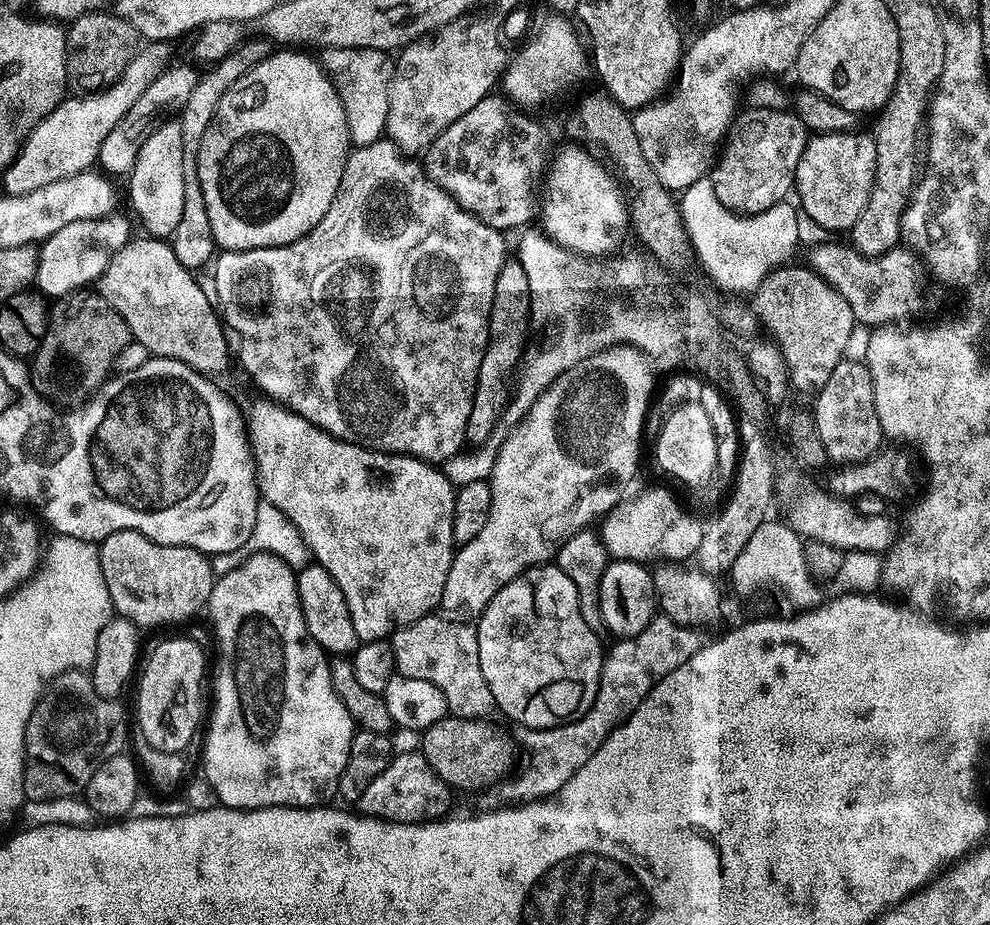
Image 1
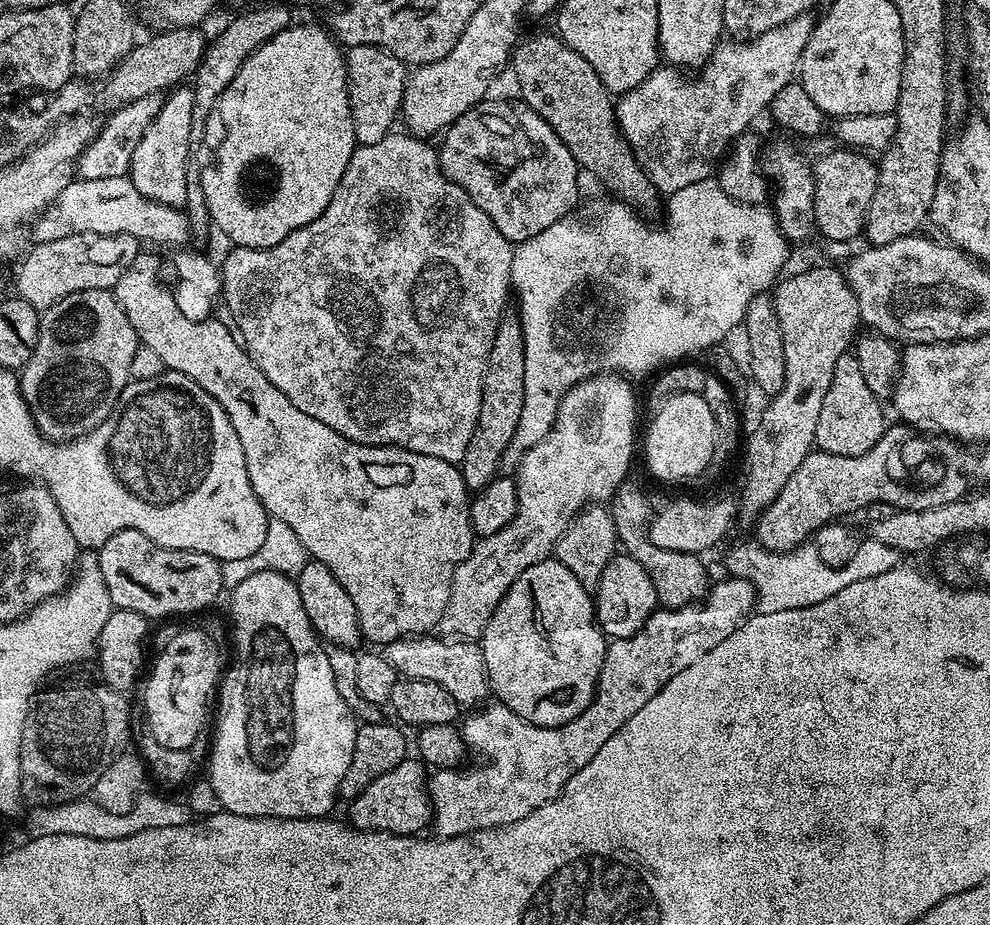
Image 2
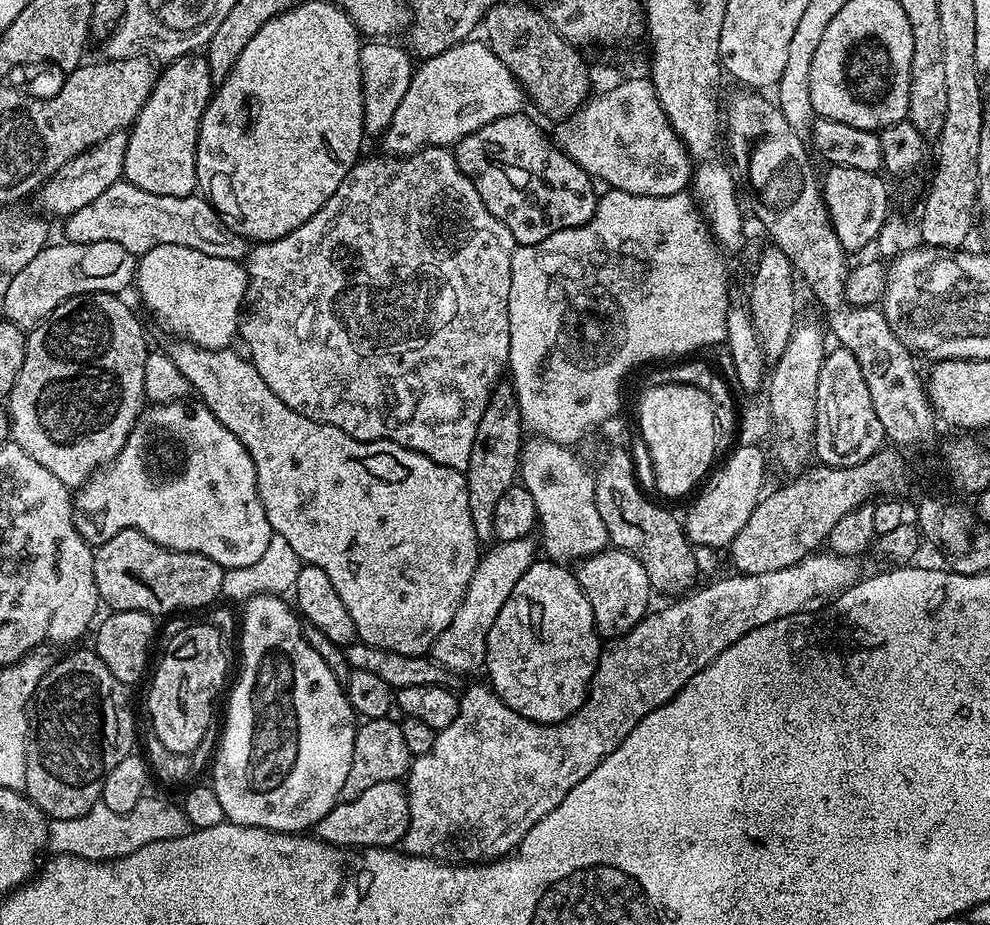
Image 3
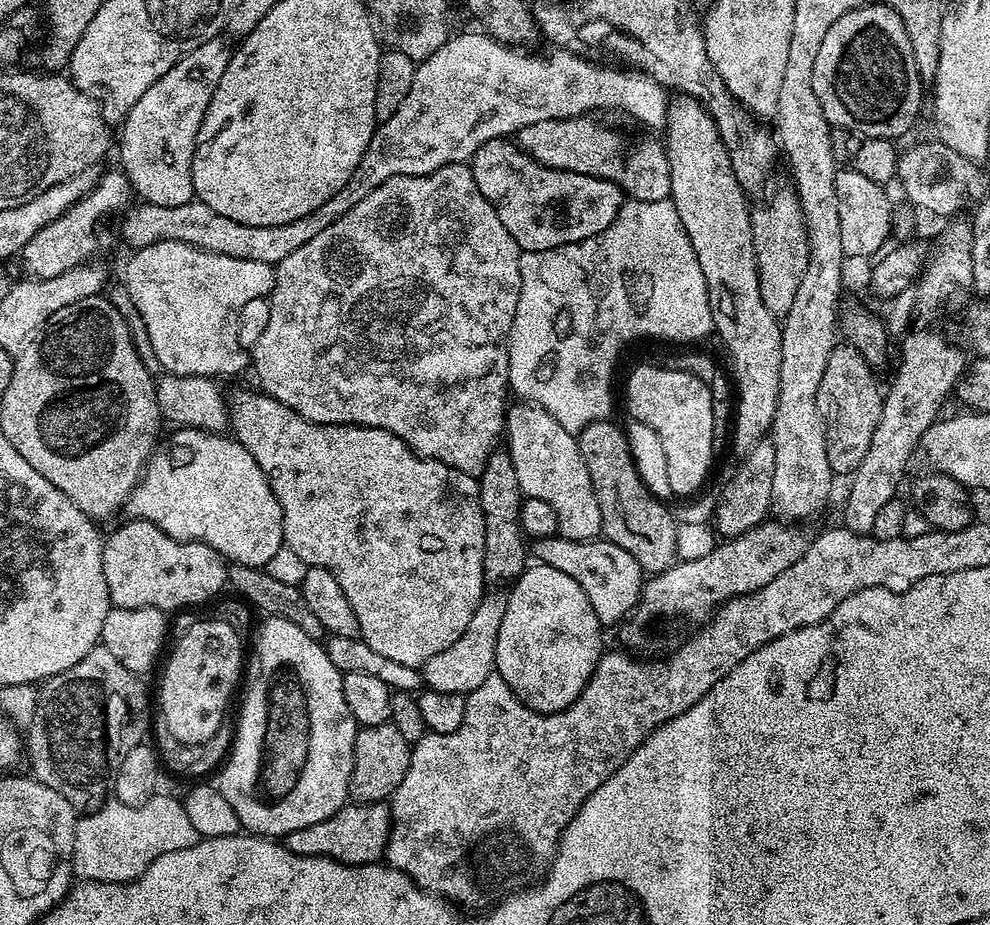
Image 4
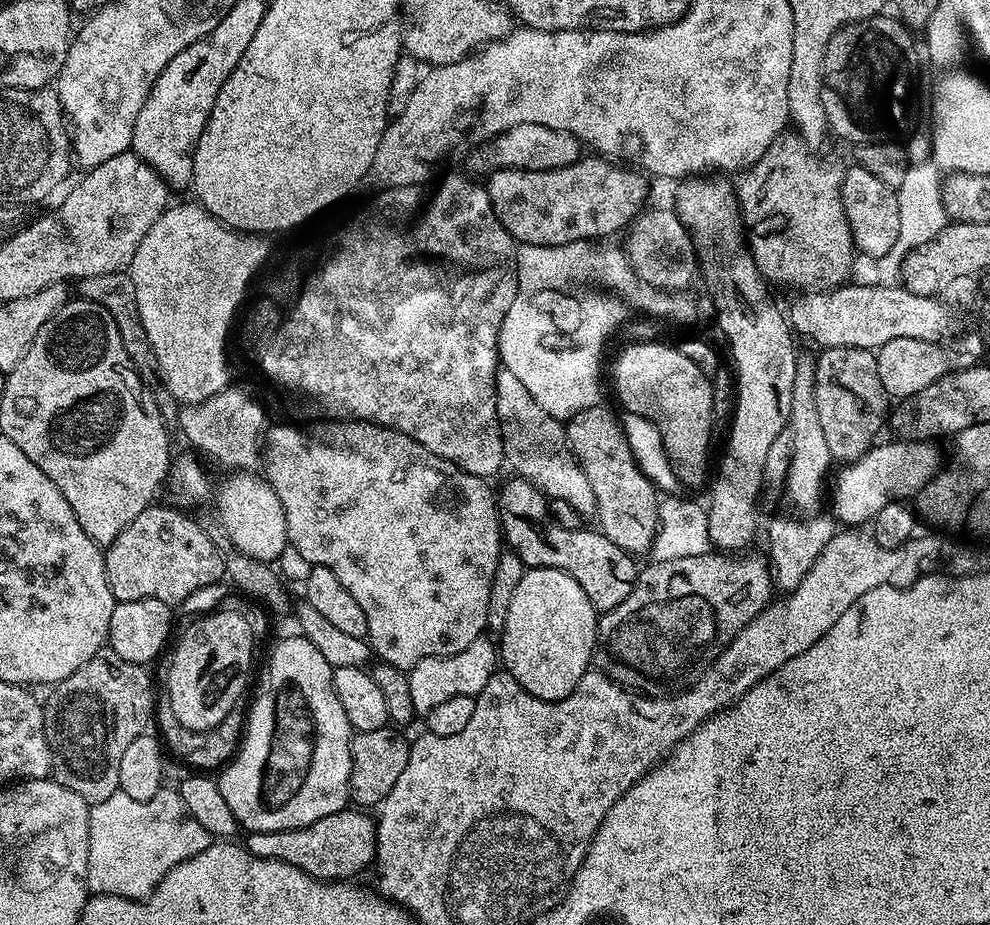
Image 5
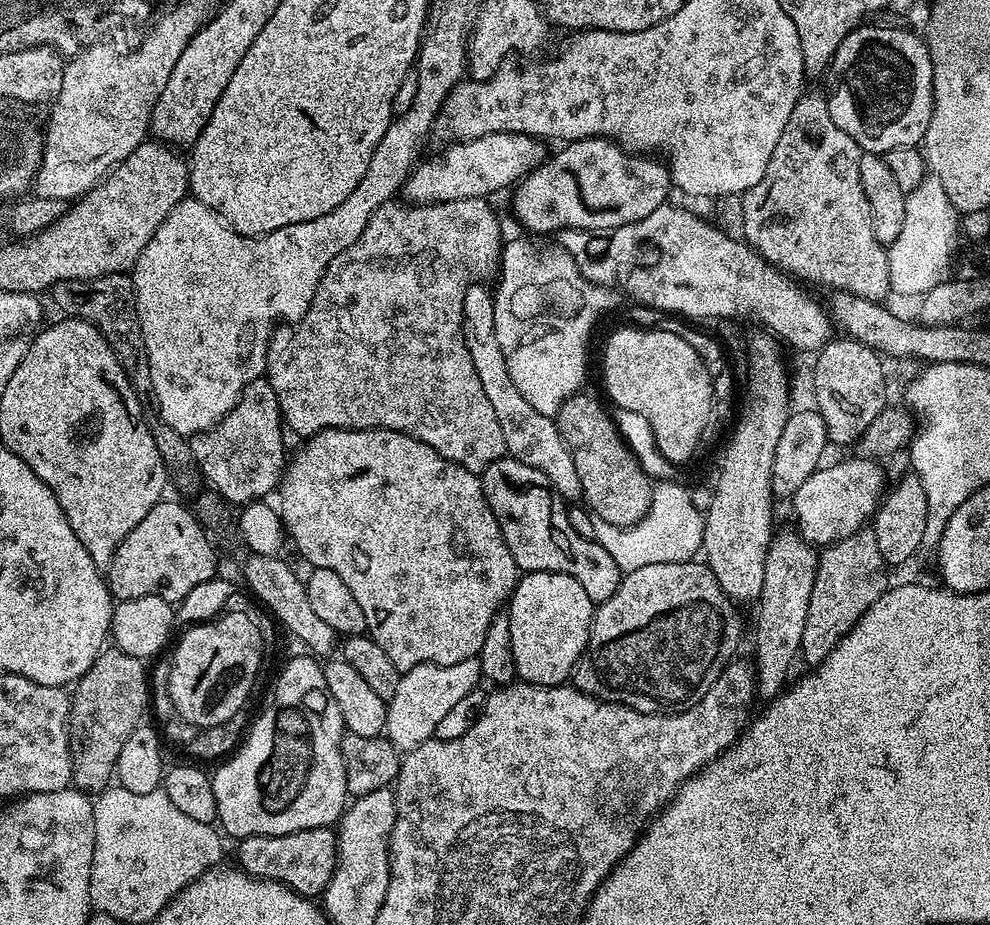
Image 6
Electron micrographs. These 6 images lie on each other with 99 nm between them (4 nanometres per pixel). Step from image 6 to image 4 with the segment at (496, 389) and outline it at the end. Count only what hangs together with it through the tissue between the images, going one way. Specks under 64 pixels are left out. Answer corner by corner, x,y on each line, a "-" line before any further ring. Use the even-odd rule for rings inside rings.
516,402
507,409
504,418
504,432
508,436
506,450
517,471
518,484
521,493
526,498
538,498
550,503
557,516
557,533
570,541
584,541
597,539
603,528
601,526
601,511
598,507
597,496
594,494
590,472
582,461
580,445
577,437
566,430
561,423
548,411
527,402

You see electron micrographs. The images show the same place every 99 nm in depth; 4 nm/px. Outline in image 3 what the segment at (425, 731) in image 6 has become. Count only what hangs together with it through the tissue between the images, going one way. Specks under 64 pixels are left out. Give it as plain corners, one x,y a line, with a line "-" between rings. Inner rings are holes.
532,538
497,543
495,547
481,555
450,626
446,626
443,634
432,643
431,659
449,673
472,672
484,664
490,626
494,626
498,610
506,606
506,598
510,598
510,590
514,590
518,578
522,578
522,574
526,574
529,566
538,559
538,544

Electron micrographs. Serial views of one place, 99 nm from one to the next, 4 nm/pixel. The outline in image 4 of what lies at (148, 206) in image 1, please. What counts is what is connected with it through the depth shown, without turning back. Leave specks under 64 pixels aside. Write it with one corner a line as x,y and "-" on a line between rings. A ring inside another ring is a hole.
220,38
207,40
206,42
202,42
202,46
190,50
177,64
170,66
170,70
166,70
166,74
162,74
162,78
158,78
158,82
154,82
154,86
150,86
150,90
146,90
146,94
142,94
142,98
138,98
138,102
134,102
132,108
127,109
125,116
128,117
124,120
124,129
120,132
120,140
118,136
118,148
120,144
119,167
127,173
128,180
132,183
135,195
139,197
143,203
154,204
156,206
182,206
194,198
192,191
192,159
194,158
194,150
196,149
198,130
202,126
202,118
210,106
210,98
214,98
214,90
218,90
218,82
222,78
222,74
226,70
226,66
230,62
230,58
233,54
233,49
231,47
227,48
222,41
223,39

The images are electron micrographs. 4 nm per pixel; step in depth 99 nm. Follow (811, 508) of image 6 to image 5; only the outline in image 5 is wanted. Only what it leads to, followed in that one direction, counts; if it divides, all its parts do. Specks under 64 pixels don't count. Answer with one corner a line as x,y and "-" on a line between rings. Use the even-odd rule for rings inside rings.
893,439
893,444
877,443
868,449
862,458
852,464
845,464
836,476
836,485
830,488
830,512
837,521
841,520
844,526
864,526
875,520
876,516
887,504
908,502
915,498
921,490
936,477
942,467
940,452
935,448
935,443
927,440
902,440

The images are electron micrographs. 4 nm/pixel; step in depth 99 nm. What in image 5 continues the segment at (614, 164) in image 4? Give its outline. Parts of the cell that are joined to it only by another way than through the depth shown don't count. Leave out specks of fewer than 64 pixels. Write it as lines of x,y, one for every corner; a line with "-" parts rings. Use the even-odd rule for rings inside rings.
526,122
522,126
510,126
502,134
490,138
486,143
467,153
466,161
476,172
491,174
499,168
517,168
531,172
545,172
555,168
565,168
579,160
582,145
576,137
562,130
550,130
550,126
534,126
534,122

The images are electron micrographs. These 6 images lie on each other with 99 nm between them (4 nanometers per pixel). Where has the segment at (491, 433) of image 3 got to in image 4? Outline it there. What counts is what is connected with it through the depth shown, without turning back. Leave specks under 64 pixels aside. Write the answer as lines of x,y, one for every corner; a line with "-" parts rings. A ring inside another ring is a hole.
507,450
490,454
486,466
480,471
480,505
484,519
484,578
489,585
511,585
524,573
526,561
526,536
520,529
519,512
522,493
518,484
517,471

